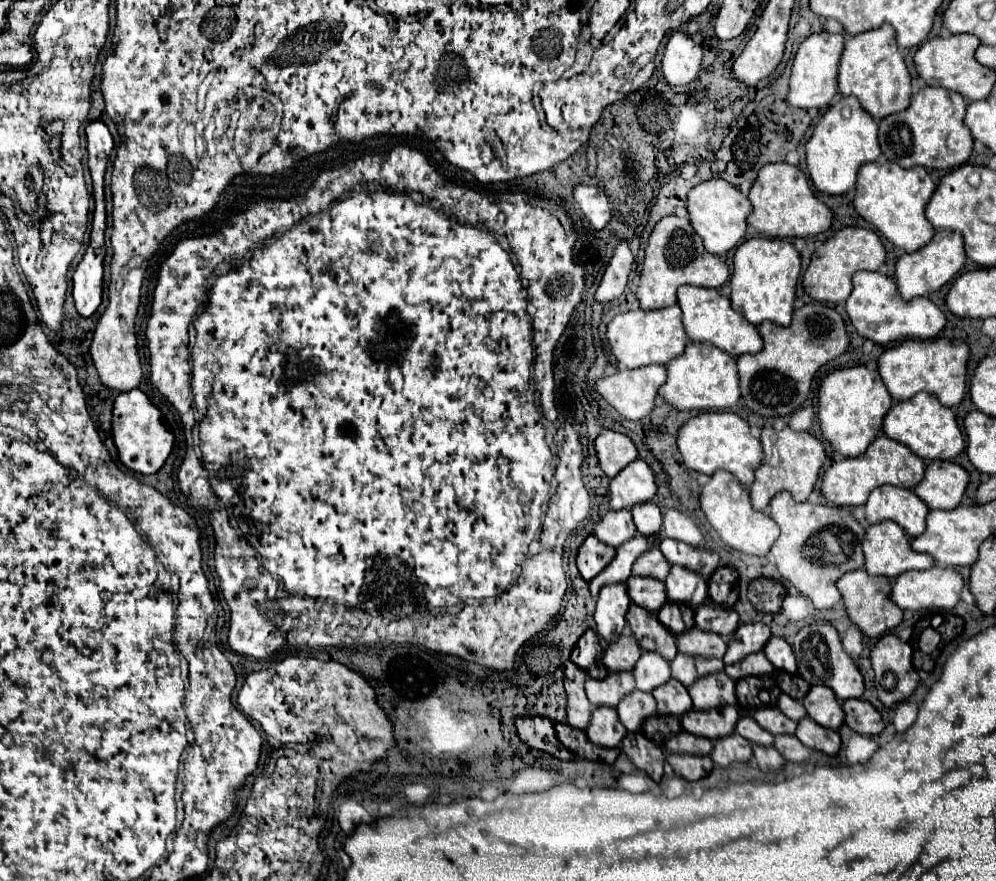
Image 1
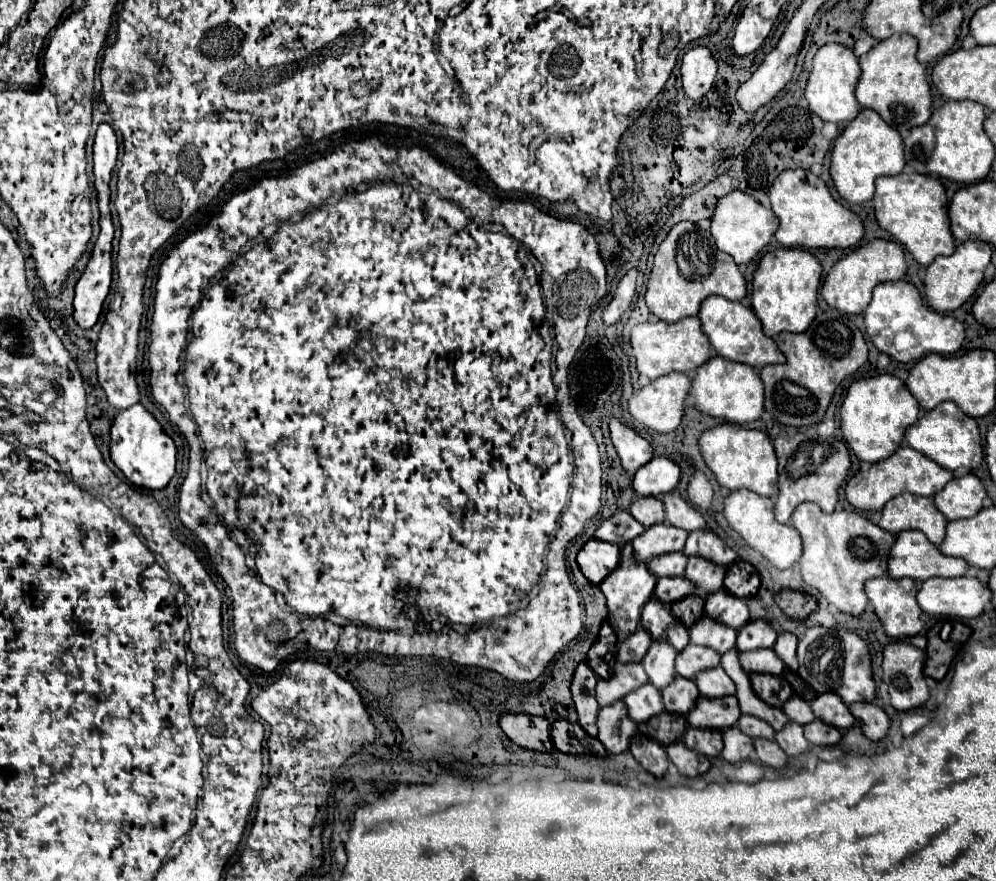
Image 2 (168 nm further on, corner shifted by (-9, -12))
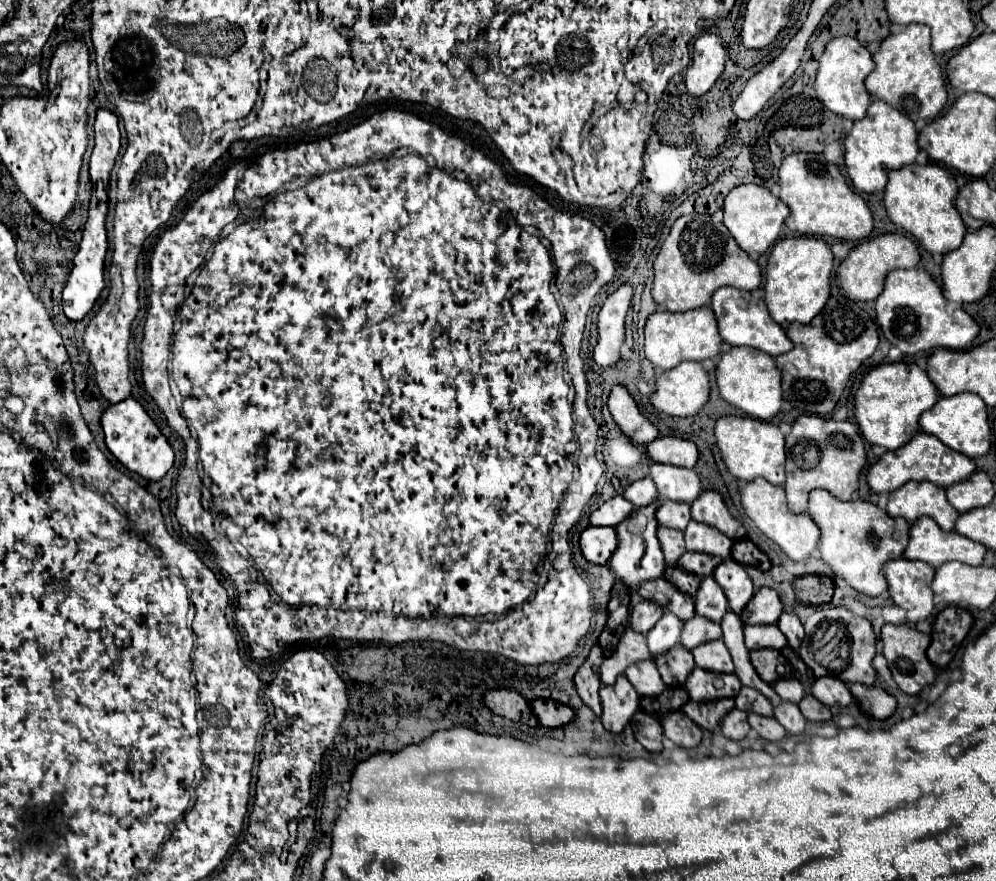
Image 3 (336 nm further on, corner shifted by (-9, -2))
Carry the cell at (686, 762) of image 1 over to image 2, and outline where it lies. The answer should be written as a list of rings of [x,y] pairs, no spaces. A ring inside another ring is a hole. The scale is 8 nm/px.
[[[676,742],[676,744],[670,744],[666,748],[666,754],[668,758],[672,760],[672,764],[678,768],[678,772],[682,776],[700,776],[704,772],[710,770],[710,760],[698,752],[692,752],[688,750],[682,742]]]

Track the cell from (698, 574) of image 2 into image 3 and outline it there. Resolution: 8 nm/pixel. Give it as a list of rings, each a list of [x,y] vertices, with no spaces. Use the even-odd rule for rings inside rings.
[[[692,520],[686,530],[686,550],[690,552],[704,552],[704,554],[714,554],[724,558],[730,558],[730,550],[732,550],[732,540],[728,536],[722,536],[722,532],[718,532],[716,528],[710,528],[706,524],[698,524],[696,520]]]

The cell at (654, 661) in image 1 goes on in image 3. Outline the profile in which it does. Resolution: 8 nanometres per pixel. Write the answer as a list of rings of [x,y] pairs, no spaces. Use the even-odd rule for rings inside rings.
[[[664,612],[664,616],[656,622],[656,626],[646,636],[650,656],[668,652],[676,644],[680,644],[680,640],[678,640],[680,630],[682,630],[682,620],[678,620],[678,616],[674,616],[672,612]]]

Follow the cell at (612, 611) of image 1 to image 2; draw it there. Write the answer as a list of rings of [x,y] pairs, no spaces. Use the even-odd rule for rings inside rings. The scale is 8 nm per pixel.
[[[626,544],[622,548],[622,560],[620,566],[600,584],[602,594],[606,596],[608,602],[608,616],[610,616],[610,624],[618,634],[630,636],[638,630],[640,626],[640,614],[642,614],[642,606],[646,604],[648,598],[652,598],[652,590],[656,586],[656,578],[648,572],[646,564],[642,562],[634,562],[632,558],[632,546]]]

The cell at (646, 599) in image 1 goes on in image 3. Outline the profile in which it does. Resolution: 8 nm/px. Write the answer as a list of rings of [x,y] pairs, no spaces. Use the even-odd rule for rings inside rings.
[[[684,552],[684,556],[678,560],[678,566],[682,566],[686,572],[708,576],[714,572],[714,568],[720,564],[718,556],[702,556],[696,552]]]

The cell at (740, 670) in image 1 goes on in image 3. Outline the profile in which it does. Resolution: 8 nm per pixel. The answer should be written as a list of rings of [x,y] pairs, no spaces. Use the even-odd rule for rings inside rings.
[[[748,624],[744,628],[746,636],[746,646],[748,650],[758,650],[758,648],[774,648],[782,650],[786,646],[786,636],[780,632],[776,624]]]

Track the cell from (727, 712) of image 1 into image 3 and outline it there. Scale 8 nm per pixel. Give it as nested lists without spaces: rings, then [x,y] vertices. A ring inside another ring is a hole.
[[[694,668],[686,680],[686,690],[694,702],[710,702],[718,698],[734,698],[742,684],[736,674],[706,672],[704,668]]]

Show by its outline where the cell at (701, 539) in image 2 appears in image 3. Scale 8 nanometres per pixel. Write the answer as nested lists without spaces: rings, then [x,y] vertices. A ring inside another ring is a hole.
[[[704,490],[702,496],[698,496],[698,500],[694,500],[692,518],[696,522],[704,522],[704,524],[718,528],[732,540],[742,540],[746,536],[744,526],[732,518],[722,494],[716,490]]]

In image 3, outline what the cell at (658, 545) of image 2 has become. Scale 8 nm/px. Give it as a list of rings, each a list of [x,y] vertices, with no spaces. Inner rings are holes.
[[[666,500],[658,508],[656,518],[658,518],[660,526],[674,528],[674,530],[684,530],[688,526],[688,522],[692,520],[692,516],[690,516],[690,504],[674,504],[674,502]]]

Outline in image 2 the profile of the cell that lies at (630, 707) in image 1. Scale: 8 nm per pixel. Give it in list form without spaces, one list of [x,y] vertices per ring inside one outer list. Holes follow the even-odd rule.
[[[644,684],[638,690],[630,692],[624,698],[624,702],[628,706],[630,720],[636,722],[636,724],[642,724],[642,722],[646,722],[646,720],[664,712],[662,694],[652,684]]]

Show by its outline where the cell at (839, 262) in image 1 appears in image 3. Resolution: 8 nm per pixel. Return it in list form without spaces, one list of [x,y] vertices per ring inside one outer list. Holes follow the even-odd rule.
[[[902,234],[876,236],[864,244],[858,244],[848,254],[848,258],[840,264],[840,268],[838,268],[840,288],[844,290],[846,298],[850,298],[850,300],[870,302],[870,300],[876,300],[878,294],[882,294],[888,272],[898,270],[898,268],[916,268],[918,262],[920,262],[920,250],[910,238],[906,238]]]

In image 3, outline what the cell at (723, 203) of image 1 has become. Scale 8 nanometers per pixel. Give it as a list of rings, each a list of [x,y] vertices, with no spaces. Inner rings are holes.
[[[742,184],[740,188],[734,188],[724,200],[724,226],[730,230],[738,246],[750,256],[760,256],[778,242],[788,214],[790,208],[778,196],[754,184]]]

